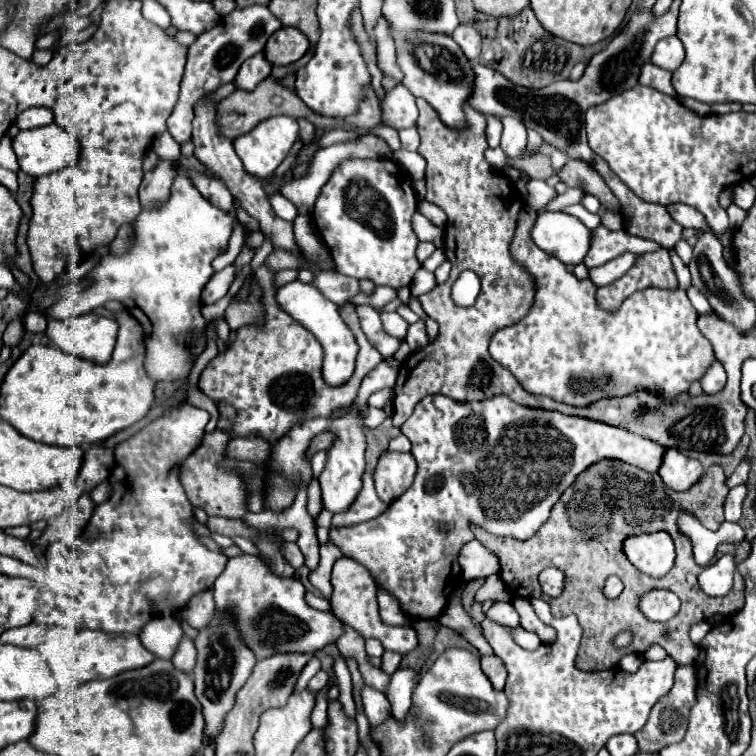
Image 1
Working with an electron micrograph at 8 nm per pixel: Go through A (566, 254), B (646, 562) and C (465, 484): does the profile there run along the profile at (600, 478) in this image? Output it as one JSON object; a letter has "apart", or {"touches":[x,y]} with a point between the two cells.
{"A":"apart","B":{"touches":[642,570]},"C":{"touches":[574,482]}}

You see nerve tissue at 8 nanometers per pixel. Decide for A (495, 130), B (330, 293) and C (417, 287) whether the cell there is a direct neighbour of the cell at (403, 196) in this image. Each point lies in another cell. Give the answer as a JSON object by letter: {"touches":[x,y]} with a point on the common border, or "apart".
{"A":"apart","B":{"touches":[347,275]},"C":{"touches":[414,275]}}

